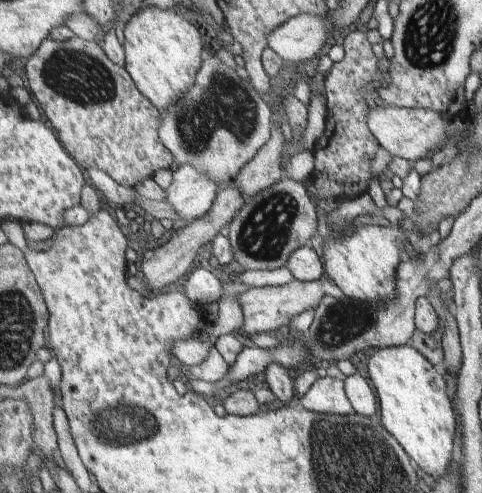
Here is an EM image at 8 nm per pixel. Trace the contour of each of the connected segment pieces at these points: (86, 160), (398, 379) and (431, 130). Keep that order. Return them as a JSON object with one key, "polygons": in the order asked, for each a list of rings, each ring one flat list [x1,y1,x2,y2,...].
{"polygons":[[[79,36,66,41,49,38,24,63,28,84,45,119,66,147,66,151,82,168,99,168,118,184,133,188,141,181,152,179,159,170,176,168,174,154,162,141,160,134,163,113,142,94,126,65,113,62,105,54,102,45]],[[406,344,383,347,367,363,381,412,381,422,406,450,411,460,429,476,441,477,453,462,455,414,447,394,443,374,418,350]],[[380,102,374,103,376,103,376,109,368,117,368,124,373,134,379,139,382,147,392,156,398,156,399,158,410,160,413,164,414,161,423,159,427,156,427,152,429,152,429,150,433,150,435,146,439,146,439,144,441,144,441,140,443,140,445,131,447,130,447,122,449,119,443,118,437,111,424,108,384,108]]]}

